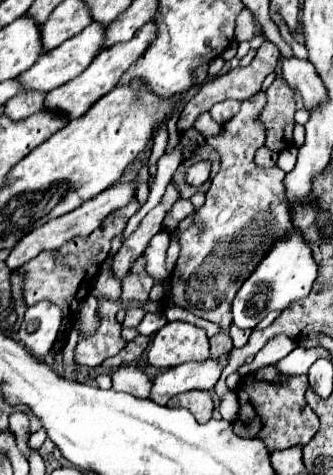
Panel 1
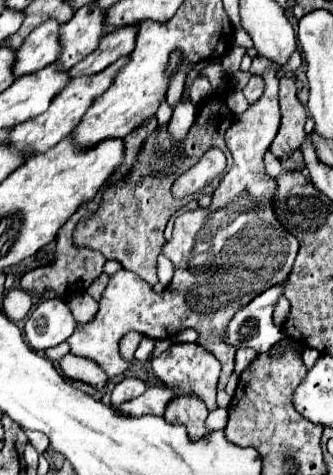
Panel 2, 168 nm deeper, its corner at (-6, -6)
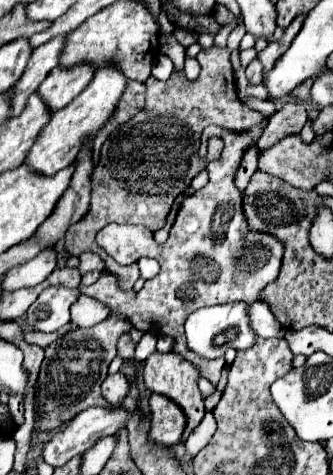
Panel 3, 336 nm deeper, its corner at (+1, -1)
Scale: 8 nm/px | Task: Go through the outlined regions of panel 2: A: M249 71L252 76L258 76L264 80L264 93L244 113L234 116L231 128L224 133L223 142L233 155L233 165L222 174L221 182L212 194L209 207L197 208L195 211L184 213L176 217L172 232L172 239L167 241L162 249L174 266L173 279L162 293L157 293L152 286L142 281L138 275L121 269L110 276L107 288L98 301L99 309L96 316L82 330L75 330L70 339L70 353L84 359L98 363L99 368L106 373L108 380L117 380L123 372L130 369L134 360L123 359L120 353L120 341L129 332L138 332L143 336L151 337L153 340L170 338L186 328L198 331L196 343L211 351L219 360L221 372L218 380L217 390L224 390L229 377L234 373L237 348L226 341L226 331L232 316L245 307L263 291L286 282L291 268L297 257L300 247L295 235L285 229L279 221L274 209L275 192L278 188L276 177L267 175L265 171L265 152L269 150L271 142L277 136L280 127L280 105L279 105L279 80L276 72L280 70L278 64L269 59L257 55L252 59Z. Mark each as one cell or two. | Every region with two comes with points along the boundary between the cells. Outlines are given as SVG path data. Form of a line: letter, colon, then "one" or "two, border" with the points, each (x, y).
A: one

